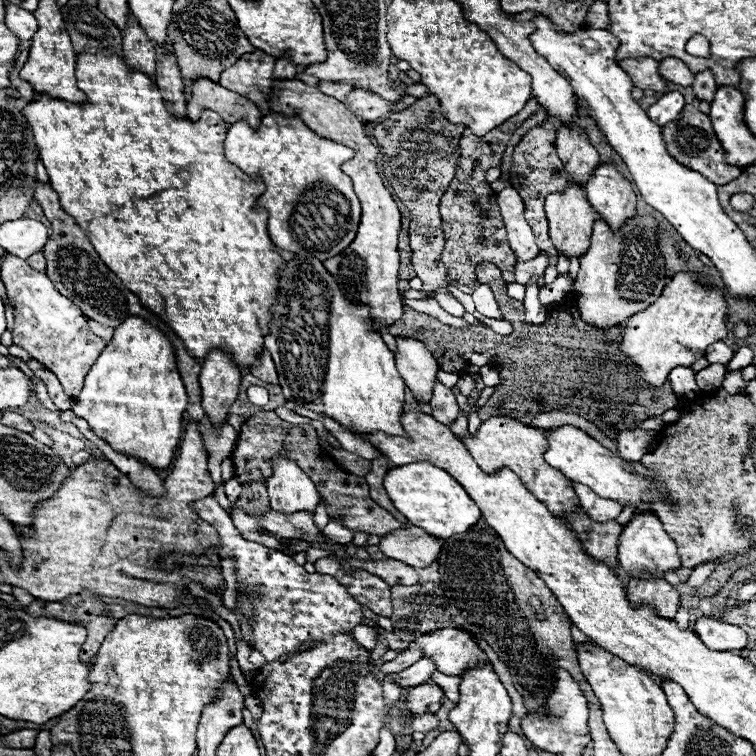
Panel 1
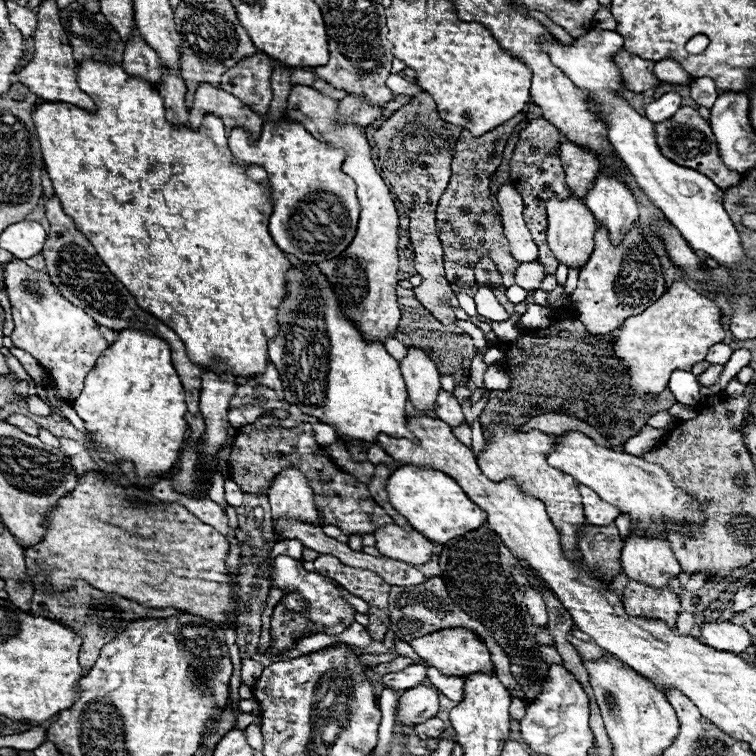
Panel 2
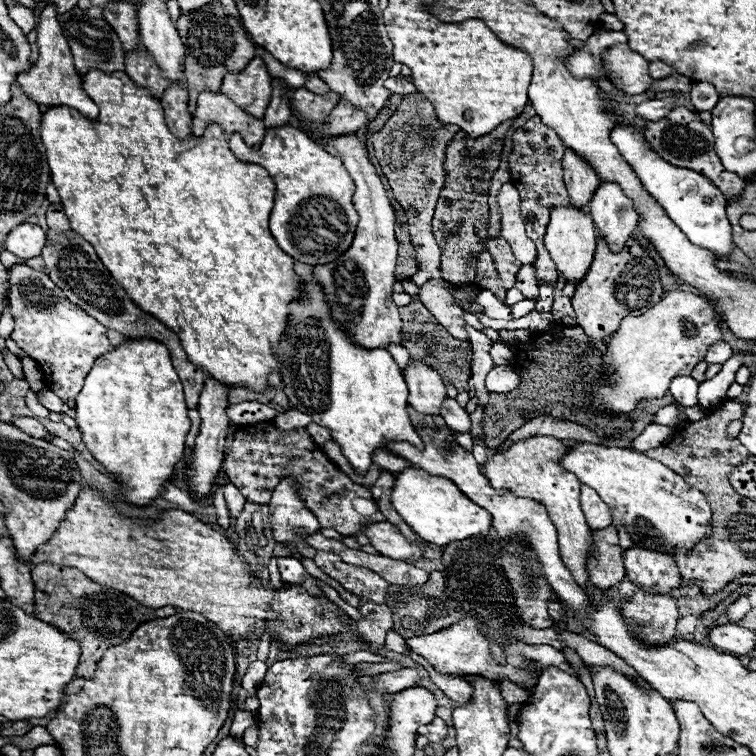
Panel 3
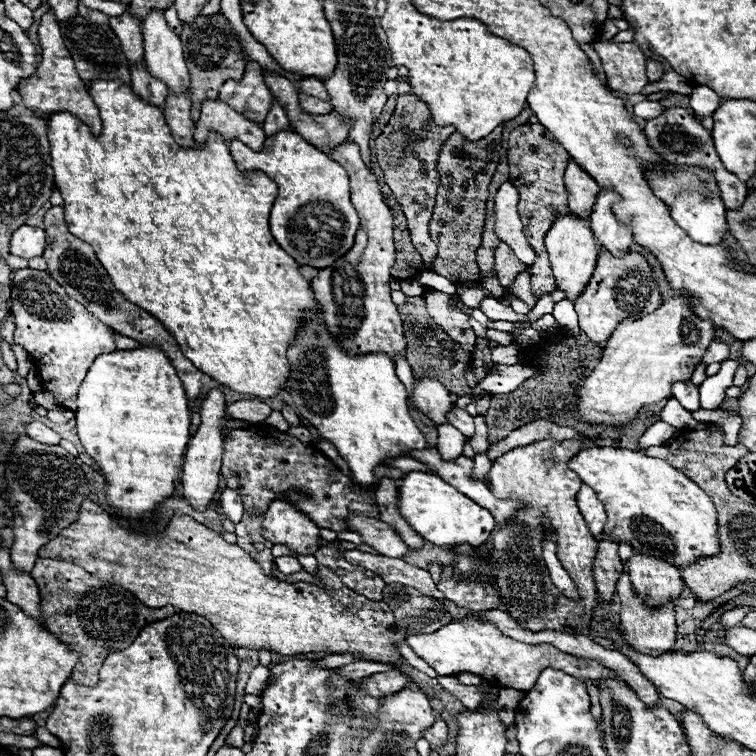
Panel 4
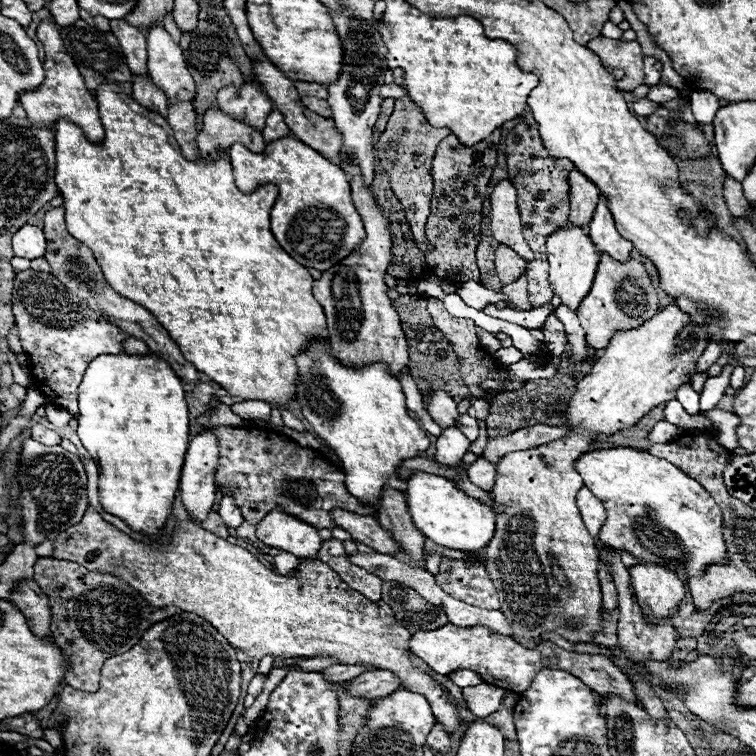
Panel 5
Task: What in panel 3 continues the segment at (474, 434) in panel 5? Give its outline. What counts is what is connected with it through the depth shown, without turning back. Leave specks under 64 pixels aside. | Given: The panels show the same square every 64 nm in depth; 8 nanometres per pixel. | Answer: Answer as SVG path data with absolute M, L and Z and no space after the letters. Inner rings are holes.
M446 398L442 404L442 412L440 416L446 420L446 424L456 430L456 432L470 432L472 424L470 424L470 416L468 412L452 398Z

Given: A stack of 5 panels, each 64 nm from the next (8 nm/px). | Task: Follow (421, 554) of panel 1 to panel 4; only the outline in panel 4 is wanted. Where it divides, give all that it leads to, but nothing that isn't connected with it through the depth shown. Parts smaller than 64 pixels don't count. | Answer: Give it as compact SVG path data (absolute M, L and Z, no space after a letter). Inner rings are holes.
M348 516L346 524L352 532L358 532L362 536L364 544L372 546L374 550L378 550L384 556L400 558L410 552L410 548L400 540L400 536L396 536L396 532L392 532L392 528L388 528L388 524L384 524L376 518Z

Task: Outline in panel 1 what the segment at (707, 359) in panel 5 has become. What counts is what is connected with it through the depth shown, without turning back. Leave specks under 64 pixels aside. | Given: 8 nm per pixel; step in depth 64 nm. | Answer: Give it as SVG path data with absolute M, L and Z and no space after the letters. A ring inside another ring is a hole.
M726 342L710 344L706 350L706 358L710 364L728 364L728 360L734 356L734 350Z

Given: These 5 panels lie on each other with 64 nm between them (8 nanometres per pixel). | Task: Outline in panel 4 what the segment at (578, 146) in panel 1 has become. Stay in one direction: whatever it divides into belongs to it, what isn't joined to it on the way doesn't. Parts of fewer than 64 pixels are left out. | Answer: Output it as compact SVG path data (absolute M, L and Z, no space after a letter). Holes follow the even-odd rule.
M570 160L568 168L566 168L564 182L566 182L566 190L568 190L570 214L580 220L588 220L590 212L596 204L600 186L586 172L582 172L582 168L574 160Z

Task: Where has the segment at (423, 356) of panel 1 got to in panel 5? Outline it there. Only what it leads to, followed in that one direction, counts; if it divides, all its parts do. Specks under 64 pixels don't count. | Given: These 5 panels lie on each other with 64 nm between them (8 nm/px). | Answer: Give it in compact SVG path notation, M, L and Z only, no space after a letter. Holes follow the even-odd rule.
M436 390L436 392L430 396L428 414L430 414L432 420L434 420L436 424L440 424L442 428L452 428L452 426L456 426L456 420L458 420L456 402L454 402L444 390Z

